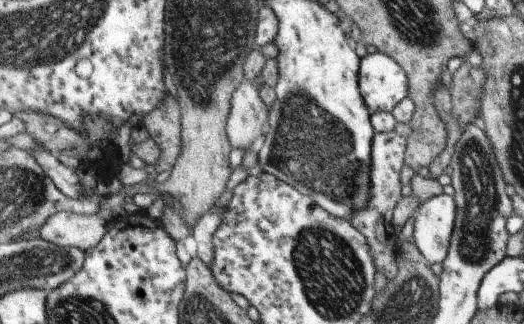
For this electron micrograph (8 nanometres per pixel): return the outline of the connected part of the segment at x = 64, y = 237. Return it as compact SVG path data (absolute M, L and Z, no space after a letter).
M60 212L51 216L39 229L40 238L65 248L79 247L89 250L89 248L95 248L105 238L105 234L111 230L109 224L112 222L103 219L99 213Z

